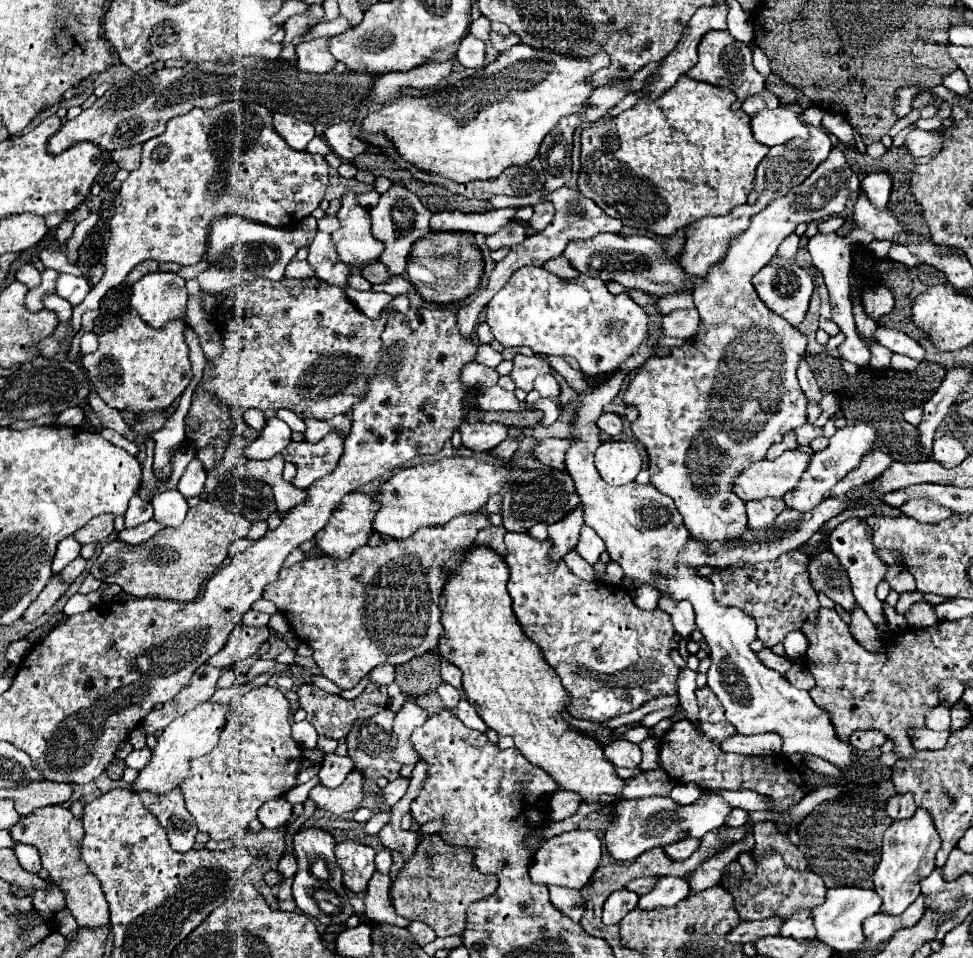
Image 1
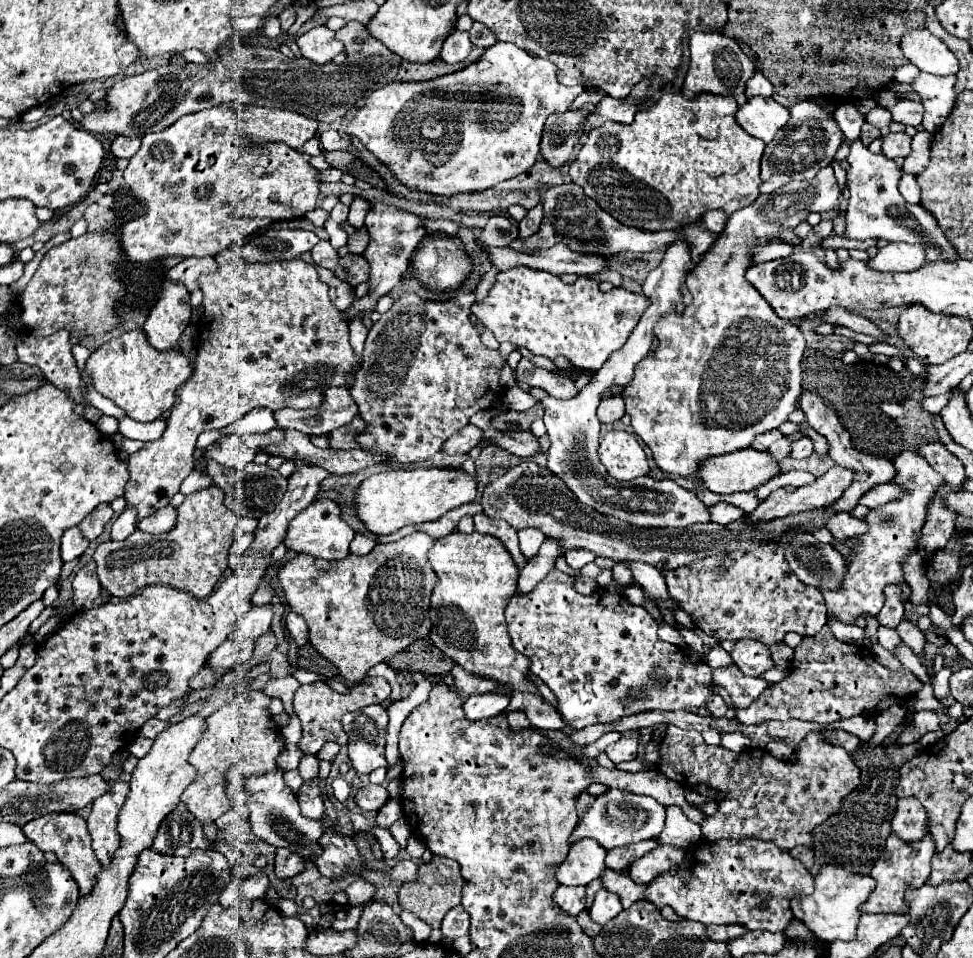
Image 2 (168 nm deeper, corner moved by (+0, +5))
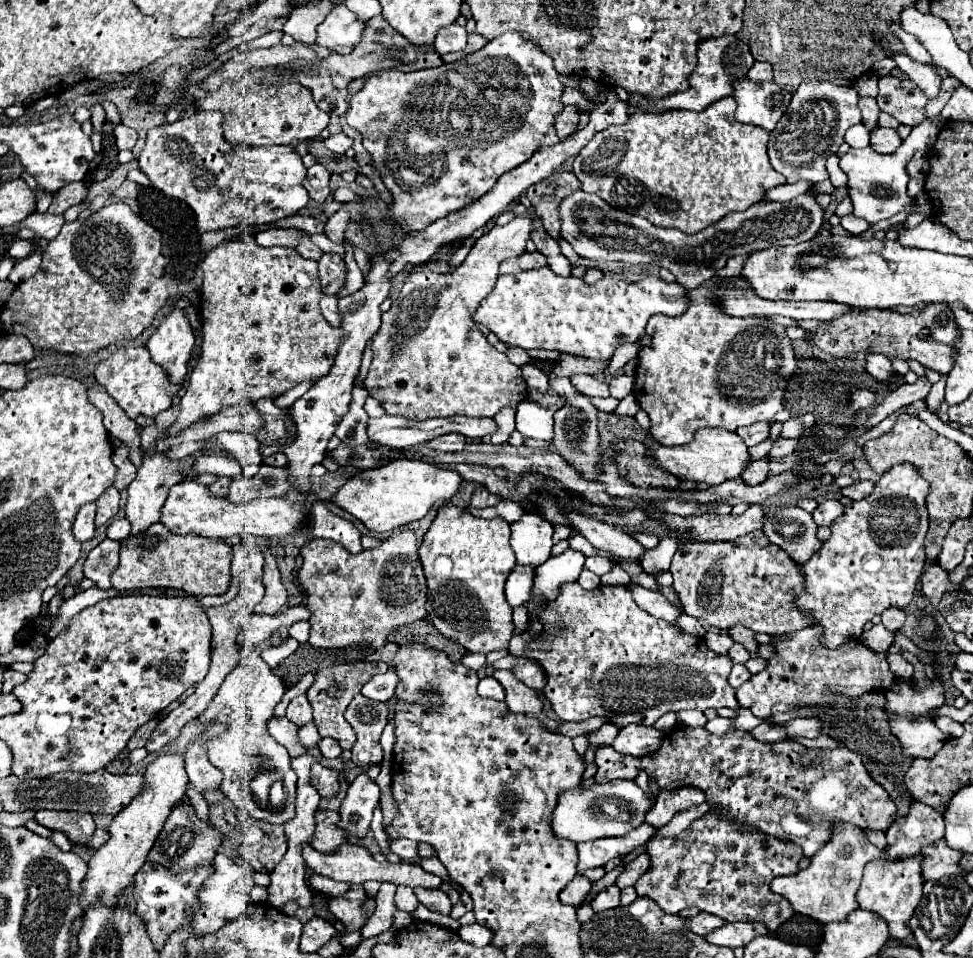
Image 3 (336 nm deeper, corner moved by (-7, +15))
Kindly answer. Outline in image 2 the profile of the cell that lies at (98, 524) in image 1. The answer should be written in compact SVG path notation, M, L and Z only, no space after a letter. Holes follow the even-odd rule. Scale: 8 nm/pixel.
M101 503L101 505L95 507L95 511L91 511L91 515L87 515L77 527L81 529L81 533L83 533L89 541L93 541L93 539L97 539L97 537L103 533L103 527L105 527L105 523L107 523L111 517L113 517L111 505L109 505L109 503Z

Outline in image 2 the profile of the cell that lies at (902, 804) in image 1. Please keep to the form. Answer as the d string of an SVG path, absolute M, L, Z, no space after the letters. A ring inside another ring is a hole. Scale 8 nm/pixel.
M915 797L899 799L891 829L905 843L921 841L929 833L929 819L925 807Z

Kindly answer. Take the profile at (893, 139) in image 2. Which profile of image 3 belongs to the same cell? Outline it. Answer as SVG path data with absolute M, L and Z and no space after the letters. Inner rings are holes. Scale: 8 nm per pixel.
M874 129L870 133L870 145L878 151L878 153L894 153L900 147L902 139L898 135L896 129Z

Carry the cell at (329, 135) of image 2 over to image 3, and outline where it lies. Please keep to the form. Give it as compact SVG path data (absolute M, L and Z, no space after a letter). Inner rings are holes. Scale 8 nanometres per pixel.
M336 133L336 135L330 135L328 139L324 139L324 143L326 143L326 147L332 151L332 153L338 153L338 155L342 155L342 153L346 153L350 147L352 147L352 139L346 135L346 133Z

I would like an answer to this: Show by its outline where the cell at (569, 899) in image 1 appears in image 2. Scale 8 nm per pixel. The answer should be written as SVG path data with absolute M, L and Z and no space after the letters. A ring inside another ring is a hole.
M561 885L555 895L555 903L567 913L567 915L579 915L585 909L585 887L567 887Z

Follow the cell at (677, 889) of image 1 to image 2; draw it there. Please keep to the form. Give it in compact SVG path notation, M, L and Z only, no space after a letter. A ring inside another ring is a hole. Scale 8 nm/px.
M719 839L719 841L697 841L685 849L685 859L659 873L645 889L643 899L653 903L657 911L661 911L665 905L669 905L679 917L699 921L703 925L709 923L721 923L721 925L743 925L747 929L765 929L771 933L779 933L787 929L787 923L791 921L791 909L789 901L791 895L811 893L813 891L815 877L801 865L799 859L793 859L787 849L777 847L769 841L759 839L747 839L743 843L731 843L731 839Z

